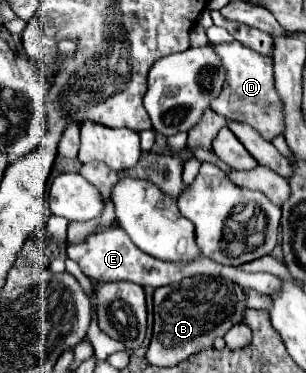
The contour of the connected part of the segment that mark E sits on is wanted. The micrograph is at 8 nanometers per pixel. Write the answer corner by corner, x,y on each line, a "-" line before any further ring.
120,226
104,228
96,234
86,236
78,244
68,244
68,256
72,260
76,260
80,270
92,280
110,280
110,282
128,280
128,282
136,282
140,286
152,286
152,288
178,284
186,276
196,276
196,274
212,276
214,266
218,264
206,256
200,256
200,258
188,260
188,262
164,262
164,260
152,258
146,252
142,252
138,246
134,246
130,236

